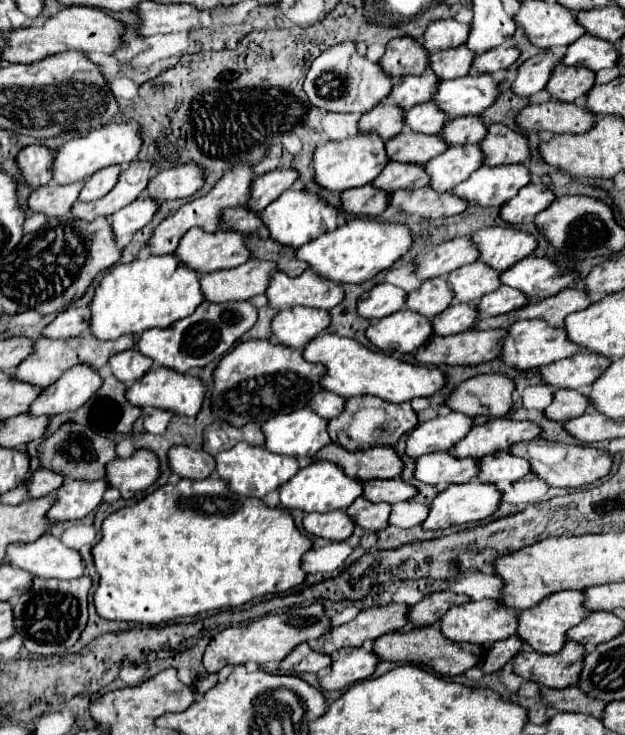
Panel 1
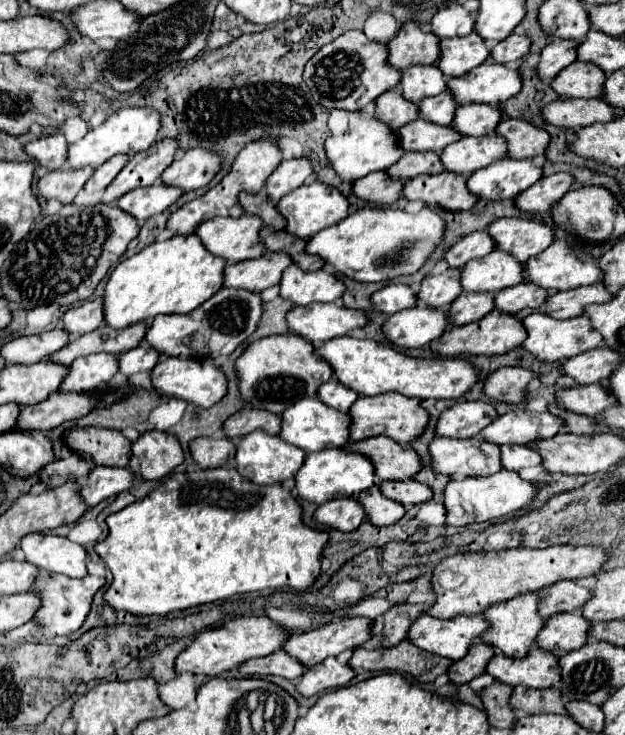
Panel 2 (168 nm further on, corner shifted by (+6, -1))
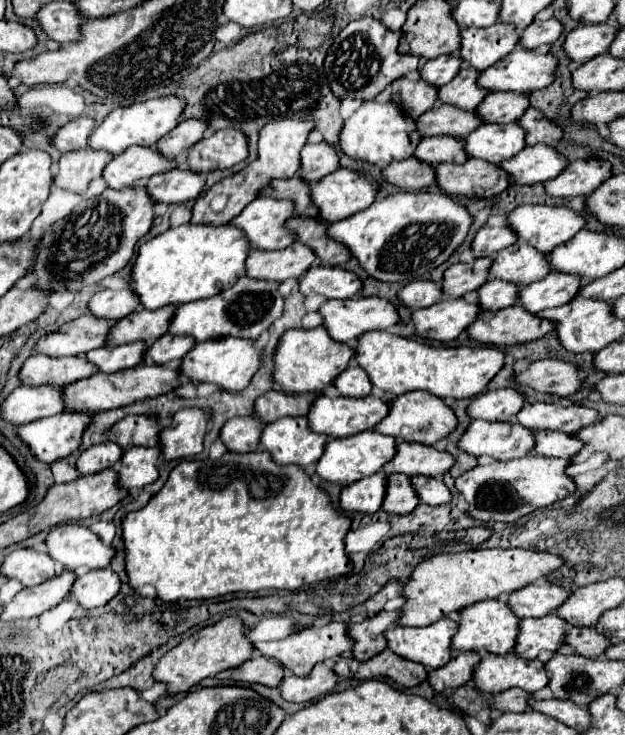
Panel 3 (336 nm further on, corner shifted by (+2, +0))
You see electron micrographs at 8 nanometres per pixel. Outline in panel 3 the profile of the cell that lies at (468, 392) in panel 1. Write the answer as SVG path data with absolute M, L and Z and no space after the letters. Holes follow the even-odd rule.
M560 359L534 361L528 371L516 373L516 383L558 397L568 397L580 391L582 381L584 377L580 375L580 367L576 363L568 363Z

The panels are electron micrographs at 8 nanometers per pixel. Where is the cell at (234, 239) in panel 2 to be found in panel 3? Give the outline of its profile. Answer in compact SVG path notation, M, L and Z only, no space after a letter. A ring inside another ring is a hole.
M256 197L230 223L246 231L254 249L276 251L276 249L284 249L296 241L296 233L286 229L286 221L292 215L294 215L292 201Z

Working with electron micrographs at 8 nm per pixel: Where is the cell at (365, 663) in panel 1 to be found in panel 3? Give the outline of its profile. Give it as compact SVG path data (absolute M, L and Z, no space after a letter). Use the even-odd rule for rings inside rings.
M318 663L306 677L286 675L278 689L284 701L306 703L328 695L334 689L336 681L338 681L336 673L328 669L324 663Z

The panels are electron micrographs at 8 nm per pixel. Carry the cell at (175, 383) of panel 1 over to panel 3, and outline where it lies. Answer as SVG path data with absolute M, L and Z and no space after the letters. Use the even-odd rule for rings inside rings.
M222 337L220 341L202 341L196 343L194 349L182 359L180 371L190 381L200 383L216 383L226 391L242 391L254 373L262 365L262 349L256 341L244 341L240 337Z

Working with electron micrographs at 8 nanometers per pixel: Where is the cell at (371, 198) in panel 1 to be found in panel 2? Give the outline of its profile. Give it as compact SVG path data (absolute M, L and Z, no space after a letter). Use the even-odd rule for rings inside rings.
M386 172L368 174L352 184L352 194L376 206L392 206L402 194L402 182L392 180Z

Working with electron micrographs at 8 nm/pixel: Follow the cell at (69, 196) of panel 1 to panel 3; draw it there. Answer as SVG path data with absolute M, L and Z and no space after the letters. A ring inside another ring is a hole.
M76 149L60 157L60 171L54 177L54 185L72 193L84 193L94 177L100 177L104 167L112 161L112 153L98 149Z

